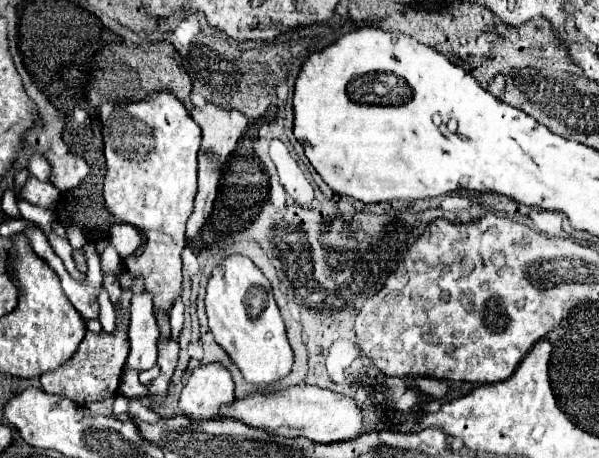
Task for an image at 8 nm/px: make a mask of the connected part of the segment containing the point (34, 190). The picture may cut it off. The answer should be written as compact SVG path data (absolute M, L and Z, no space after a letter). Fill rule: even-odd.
M29 176L25 186L19 190L19 198L41 208L53 208L59 202L59 192L49 182L41 182L35 176Z

